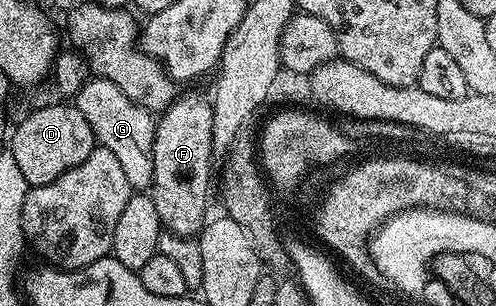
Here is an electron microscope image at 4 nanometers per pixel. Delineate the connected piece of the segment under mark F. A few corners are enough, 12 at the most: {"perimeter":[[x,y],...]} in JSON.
{"perimeter":[[182,93],[154,129],[165,230],[208,222],[214,109]]}

